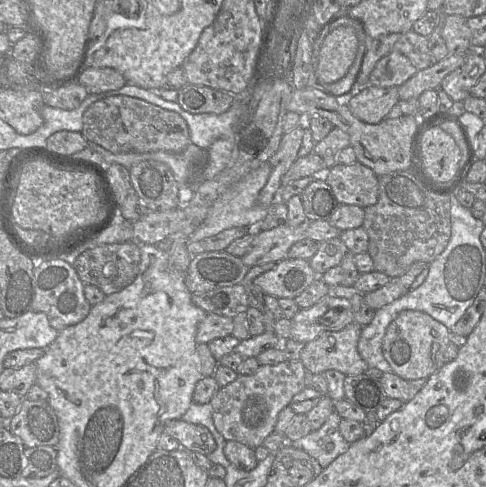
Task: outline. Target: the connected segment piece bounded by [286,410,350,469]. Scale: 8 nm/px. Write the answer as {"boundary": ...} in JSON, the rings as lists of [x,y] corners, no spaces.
{"boundary":[[[334,410],[318,430],[311,431],[305,437],[286,442],[286,444],[307,452],[311,457],[317,459],[324,469],[350,447],[350,443],[343,438],[340,432],[341,419]]]}

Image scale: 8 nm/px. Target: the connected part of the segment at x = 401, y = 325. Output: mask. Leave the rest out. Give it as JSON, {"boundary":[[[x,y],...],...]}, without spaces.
{"boundary":[[[404,310],[389,324],[382,341],[382,351],[392,371],[405,380],[425,378],[444,365],[444,352],[450,344],[450,329],[419,310]]]}

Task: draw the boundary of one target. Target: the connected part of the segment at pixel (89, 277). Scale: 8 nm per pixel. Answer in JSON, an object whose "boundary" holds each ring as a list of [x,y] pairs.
{"boundary":[[[126,241],[123,243],[98,245],[94,248],[88,249],[87,251],[83,252],[78,257],[76,257],[74,261],[72,261],[72,267],[75,269],[80,280],[84,284],[91,284],[98,287],[105,295],[110,295],[119,292],[128,285],[130,285],[135,280],[139,272],[139,264],[140,264],[139,244],[147,244],[147,243]]]}

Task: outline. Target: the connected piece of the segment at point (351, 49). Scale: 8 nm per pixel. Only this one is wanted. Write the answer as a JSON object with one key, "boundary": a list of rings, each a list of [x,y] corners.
{"boundary":[[[331,24],[318,56],[317,78],[323,83],[343,78],[356,58],[357,49],[358,38],[353,27]]]}

